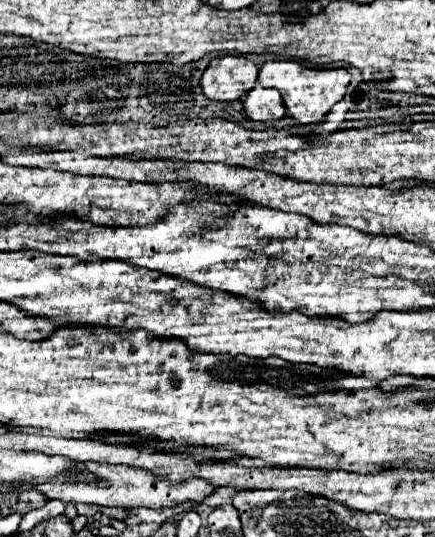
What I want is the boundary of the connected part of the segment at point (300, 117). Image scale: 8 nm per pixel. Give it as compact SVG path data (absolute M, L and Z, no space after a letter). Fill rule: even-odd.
M280 59L280 61L268 61L262 65L262 69L258 73L258 83L262 87L278 89L284 99L286 113L290 117L294 117L298 123L318 123L326 117L326 113L332 109L332 105L344 97L346 87L350 83L350 73L344 67L340 67L340 69L310 69L296 61Z

